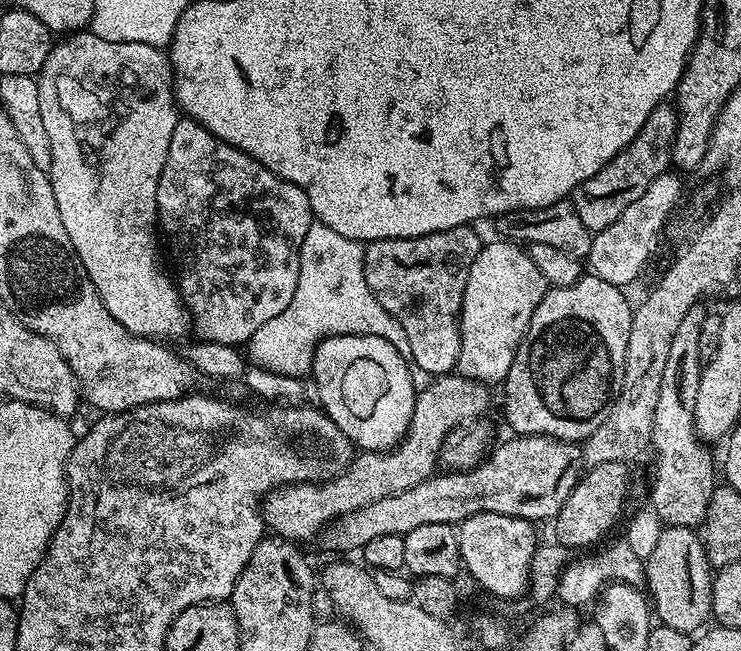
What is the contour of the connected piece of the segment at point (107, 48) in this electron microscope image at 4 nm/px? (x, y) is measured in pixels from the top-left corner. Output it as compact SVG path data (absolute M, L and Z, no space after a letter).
M81 30L57 39L52 45L50 54L42 66L36 85L38 86L38 103L42 109L42 123L46 125L46 134L50 137L50 158L52 165L47 173L52 181L54 202L58 202L58 214L62 214L62 226L66 226L66 234L70 234L70 242L74 242L74 250L86 266L86 274L90 282L98 290L106 310L130 334L145 336L147 340L157 342L172 342L180 340L190 332L190 313L184 307L180 289L174 283L173 277L164 273L164 264L160 261L160 248L156 245L158 233L158 213L156 199L158 198L158 178L162 174L162 166L166 166L166 154L170 150L170 138L174 138L174 126L178 119L176 107L176 89L172 79L172 62L169 53L164 48L155 48L146 42L106 42L106 38L98 38L90 30Z

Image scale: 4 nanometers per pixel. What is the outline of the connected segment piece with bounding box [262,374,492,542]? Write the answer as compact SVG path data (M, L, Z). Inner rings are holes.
M449 374L435 377L428 389L418 393L408 432L396 447L388 449L387 452L361 451L348 465L344 475L335 476L332 480L322 480L319 484L283 484L280 488L275 488L262 501L265 525L275 535L282 536L285 540L301 542L300 540L308 540L311 536L319 537L335 520L356 512L362 506L370 506L370 502L390 498L392 494L402 494L404 490L418 486L437 471L447 436L456 428L467 425L469 422L479 421L479 416L491 406L492 396L488 392L491 392L489 385L472 380L468 376Z

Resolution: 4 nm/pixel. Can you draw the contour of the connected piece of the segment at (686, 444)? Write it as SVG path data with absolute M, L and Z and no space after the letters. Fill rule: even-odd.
M698 303L682 318L682 323L674 334L674 342L670 342L670 354L666 357L666 374L662 374L662 390L658 390L658 410L654 410L654 430L652 431L651 451L656 451L656 465L652 468L652 500L651 508L665 525L673 528L699 529L704 522L706 506L710 502L710 494L718 486L718 468L712 465L712 456L707 452L705 441L696 435L694 422L694 401L698 398L698 382L702 361L698 350L698 341L702 334L702 322L706 315L703 303Z

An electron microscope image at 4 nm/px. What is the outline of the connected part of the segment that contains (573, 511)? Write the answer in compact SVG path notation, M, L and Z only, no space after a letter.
M602 462L602 466L588 468L581 475L574 490L570 490L570 498L562 502L562 510L558 510L554 518L555 543L563 544L569 550L575 548L588 550L599 545L604 540L603 536L615 526L624 510L624 502L628 498L628 483L632 480L628 470L629 465L622 462Z

